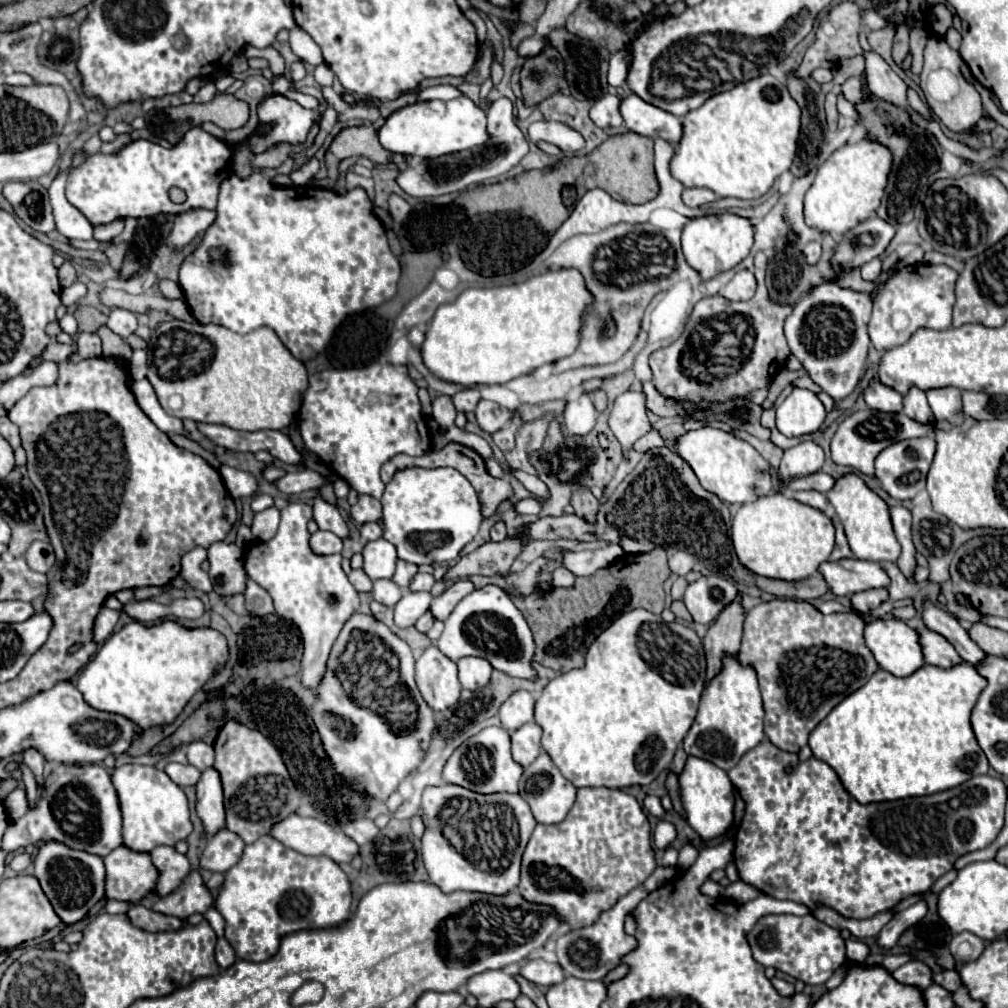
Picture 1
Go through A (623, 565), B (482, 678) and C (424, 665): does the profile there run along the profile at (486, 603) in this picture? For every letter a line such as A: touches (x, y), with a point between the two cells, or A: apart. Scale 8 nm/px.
A: touches (527, 625)
B: touches (478, 656)
C: touches (443, 654)

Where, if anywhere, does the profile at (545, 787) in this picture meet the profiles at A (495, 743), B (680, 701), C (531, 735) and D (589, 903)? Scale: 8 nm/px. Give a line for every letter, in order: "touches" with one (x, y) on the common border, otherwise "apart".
A: touches (519, 780)
B: touches (560, 770)
C: touches (534, 760)
D: touches (566, 815)

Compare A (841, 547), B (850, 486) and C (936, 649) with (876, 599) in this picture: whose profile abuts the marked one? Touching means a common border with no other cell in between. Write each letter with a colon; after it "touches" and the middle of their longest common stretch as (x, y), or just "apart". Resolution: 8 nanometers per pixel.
A: apart
B: apart
C: apart

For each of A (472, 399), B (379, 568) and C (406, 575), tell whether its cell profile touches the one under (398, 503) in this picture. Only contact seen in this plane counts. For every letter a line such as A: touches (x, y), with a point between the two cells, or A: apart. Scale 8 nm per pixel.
A: apart
B: touches (392, 544)
C: touches (409, 562)

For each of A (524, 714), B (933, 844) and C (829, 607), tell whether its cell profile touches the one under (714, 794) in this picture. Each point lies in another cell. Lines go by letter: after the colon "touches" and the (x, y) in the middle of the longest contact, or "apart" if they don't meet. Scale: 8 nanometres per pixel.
A: apart
B: touches (731, 783)
C: apart

